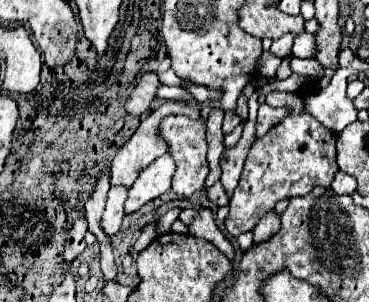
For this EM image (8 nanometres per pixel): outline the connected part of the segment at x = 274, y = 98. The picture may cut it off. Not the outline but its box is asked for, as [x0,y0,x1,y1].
[225,91,337,237]

